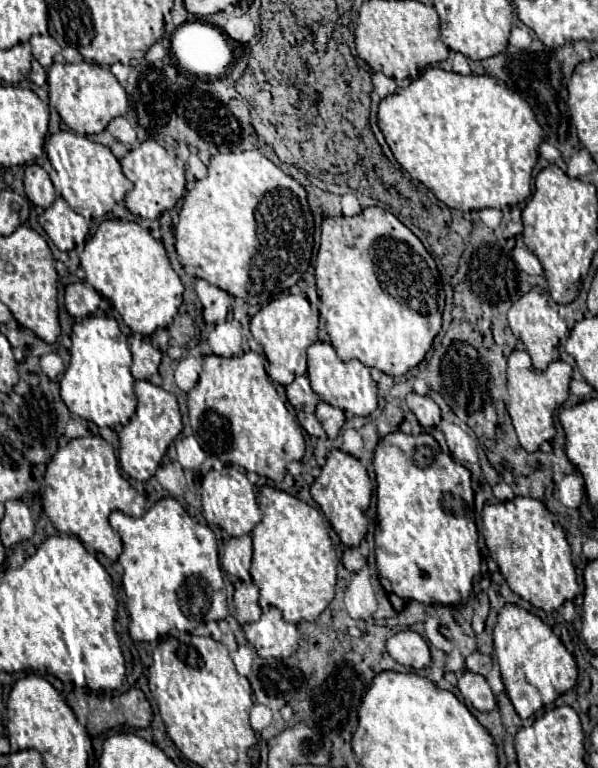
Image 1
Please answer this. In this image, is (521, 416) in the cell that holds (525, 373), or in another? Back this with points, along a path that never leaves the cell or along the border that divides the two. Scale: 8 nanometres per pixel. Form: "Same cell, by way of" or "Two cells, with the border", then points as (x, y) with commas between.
Same cell, by way of (515, 395), (519, 410)

